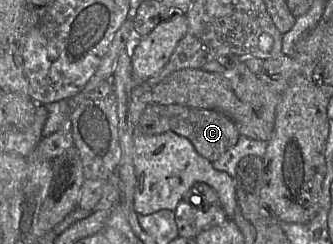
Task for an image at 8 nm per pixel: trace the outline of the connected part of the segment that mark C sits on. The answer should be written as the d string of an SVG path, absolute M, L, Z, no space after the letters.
M155 104L145 107L137 128L145 135L157 135L173 131L188 138L195 150L205 159L214 162L233 147L239 140L240 132L236 123L226 114L215 109L195 108L181 104Z

